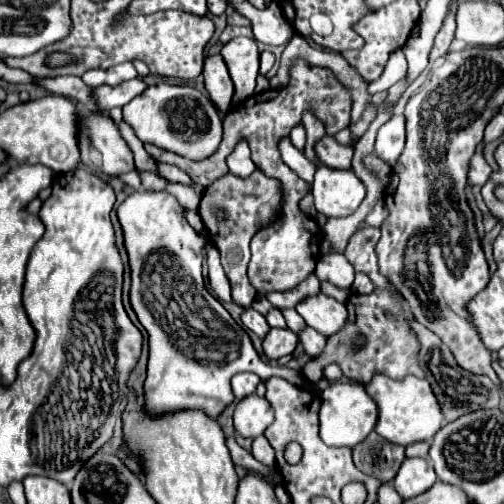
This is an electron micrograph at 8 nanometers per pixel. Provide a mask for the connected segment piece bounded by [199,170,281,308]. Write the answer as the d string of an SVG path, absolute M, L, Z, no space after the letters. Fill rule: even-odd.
M255 170L249 178L237 178L233 174L223 176L221 180L215 180L207 192L203 194L199 202L199 216L209 232L211 242L217 246L221 252L221 264L225 268L225 274L231 282L231 292L233 292L233 302L241 308L251 308L257 292L249 284L247 278L247 264L249 264L249 242L255 236L255 232L265 224L259 218L259 208L263 204L275 206L281 210L281 184L273 178L267 178L259 170ZM215 210L223 210L225 216L219 216Z

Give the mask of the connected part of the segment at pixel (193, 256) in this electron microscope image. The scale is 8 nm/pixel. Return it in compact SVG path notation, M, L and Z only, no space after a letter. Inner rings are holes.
M135 192L131 194L119 208L117 208L117 218L119 218L119 224L123 228L123 240L125 240L125 250L127 250L127 256L129 256L129 266L131 266L131 306L139 318L139 322L143 324L143 328L147 330L149 334L149 362L147 362L147 380L145 380L145 408L149 408L149 412L155 412L155 414L165 414L165 412L175 412L175 410L185 410L185 408L195 408L195 410L203 410L207 412L211 418L217 418L221 414L221 410L233 400L233 392L231 392L231 376L239 374L239 372L253 372L257 374L261 380L267 380L271 376L279 376L279 378L285 378L289 380L291 384L295 386L309 386L307 380L303 378L303 374L299 374L297 370L291 370L287 366L269 366L265 364L257 350L253 348L251 344L251 338L249 334L231 318L231 314L221 306L221 302L217 298L213 298L207 290L205 290L205 284L203 284L203 276L201 276L201 264L203 264L203 246L205 246L205 240L203 236L196 232L189 226L189 222L185 220L185 210L181 208L181 204L175 200L175 196L167 194L167 192Z

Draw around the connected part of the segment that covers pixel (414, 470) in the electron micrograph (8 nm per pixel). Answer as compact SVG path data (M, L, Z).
M407 458L401 464L393 484L395 484L399 496L403 500L409 500L428 490L436 480L435 470L433 470L429 460L425 460L425 458Z

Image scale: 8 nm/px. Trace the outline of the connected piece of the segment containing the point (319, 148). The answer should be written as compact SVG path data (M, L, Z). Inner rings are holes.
M323 136L315 146L317 158L321 164L337 170L351 170L353 148L339 144L333 136Z

